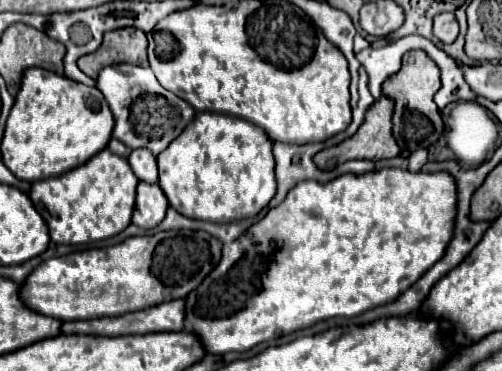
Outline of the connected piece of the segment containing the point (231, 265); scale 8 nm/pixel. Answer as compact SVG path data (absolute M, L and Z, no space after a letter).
M385 168L379 172L369 172L363 176L355 174L343 174L327 184L319 184L315 180L305 180L287 194L287 198L277 206L267 212L263 220L253 224L245 234L241 234L237 240L229 242L223 246L223 258L219 266L207 274L207 278L185 298L185 326L197 334L203 350L207 354L225 354L225 352L245 352L253 348L255 344L261 344L265 340L275 338L279 332L289 334L307 326L313 326L315 322L327 320L327 318L353 318L359 314L365 314L367 310L373 310L375 306L383 306L387 302L393 302L401 292L405 292L421 274L425 274L443 254L447 248L447 242L451 240L453 234L453 222L455 222L455 198L457 188L455 180L451 174L413 174L409 170L399 170L399 168Z

